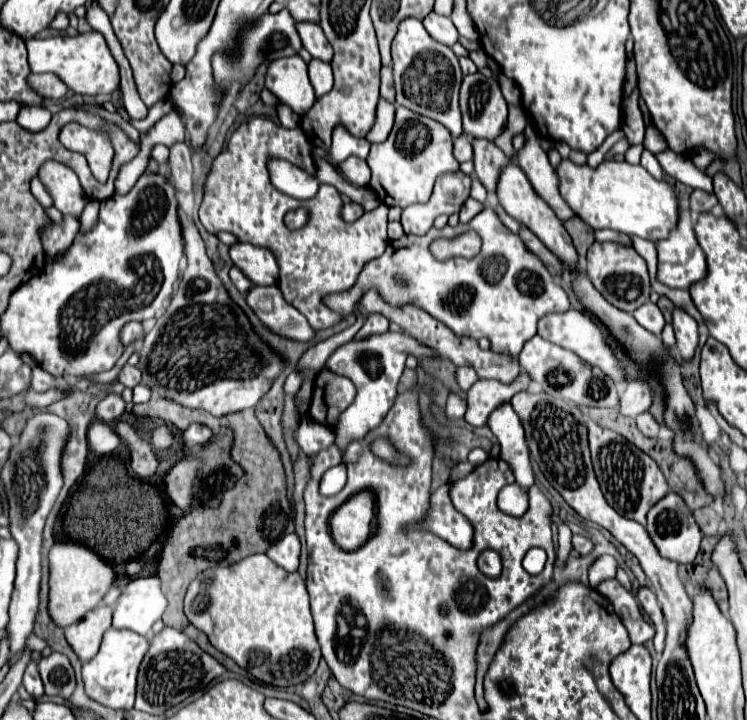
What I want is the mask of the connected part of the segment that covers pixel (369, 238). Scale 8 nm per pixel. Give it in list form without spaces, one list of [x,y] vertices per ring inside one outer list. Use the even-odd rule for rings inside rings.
[[[252,117],[238,126],[228,142],[228,148],[222,150],[222,154],[214,160],[200,206],[200,222],[211,234],[232,232],[240,242],[270,248],[280,264],[278,288],[282,290],[286,302],[298,308],[308,318],[313,329],[332,327],[340,322],[340,316],[322,304],[322,296],[352,288],[358,272],[362,270],[362,264],[384,252],[388,240],[388,206],[380,204],[358,220],[346,222],[340,216],[340,208],[344,206],[340,192],[330,184],[322,184],[316,196],[310,200],[290,198],[270,184],[266,168],[268,154],[284,154],[286,160],[300,164],[308,172],[314,172],[312,146],[300,128],[286,130],[268,117]],[[294,154],[302,156],[304,160],[292,160]],[[300,206],[312,212],[312,220],[308,220],[304,228],[290,232],[284,226],[282,218],[286,214],[286,208]]]

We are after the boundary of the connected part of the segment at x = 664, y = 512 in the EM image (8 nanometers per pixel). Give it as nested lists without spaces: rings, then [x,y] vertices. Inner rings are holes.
[[[668,492],[668,496],[664,496],[658,504],[654,504],[648,512],[648,526],[646,526],[652,542],[656,544],[658,552],[678,564],[690,564],[698,550],[700,550],[700,540],[702,540],[702,532],[698,528],[698,524],[692,520],[692,512],[690,508],[682,502],[682,498],[674,492]]]

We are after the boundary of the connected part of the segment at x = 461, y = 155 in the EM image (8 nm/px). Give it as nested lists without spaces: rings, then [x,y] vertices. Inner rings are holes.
[[[466,134],[454,138],[454,156],[458,162],[472,160],[472,140]]]

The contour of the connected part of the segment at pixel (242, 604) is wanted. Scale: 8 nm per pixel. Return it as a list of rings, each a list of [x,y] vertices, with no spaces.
[[[266,554],[248,556],[228,568],[208,568],[198,574],[190,584],[184,600],[188,620],[202,630],[210,642],[236,660],[238,666],[248,670],[254,678],[272,686],[296,686],[306,682],[318,668],[322,658],[314,632],[314,620],[308,602],[306,582],[298,572],[284,572],[278,564],[268,560]]]

